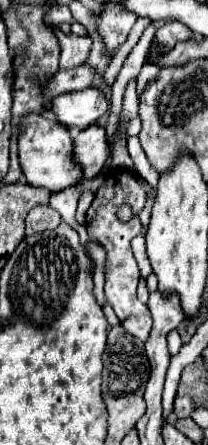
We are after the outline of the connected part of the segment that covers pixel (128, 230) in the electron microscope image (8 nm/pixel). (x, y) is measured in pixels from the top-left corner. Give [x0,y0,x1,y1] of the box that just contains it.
[86,169,152,341]

